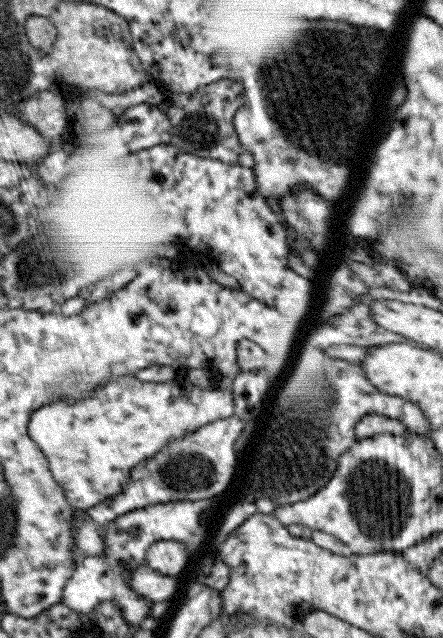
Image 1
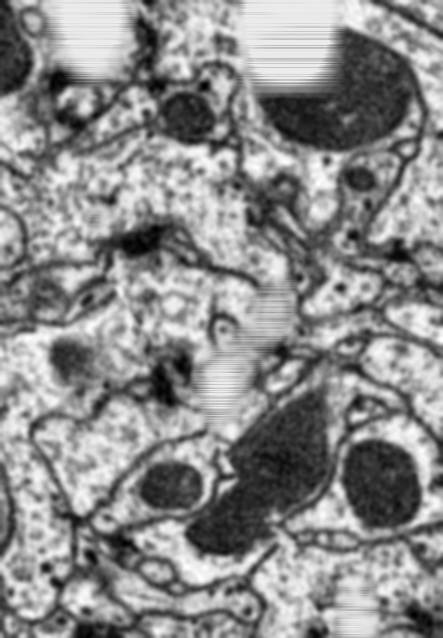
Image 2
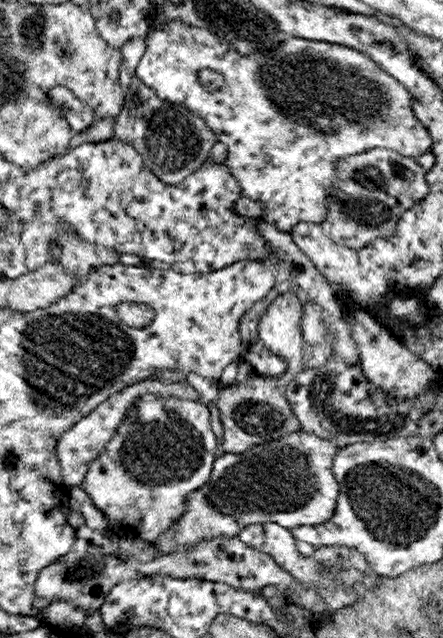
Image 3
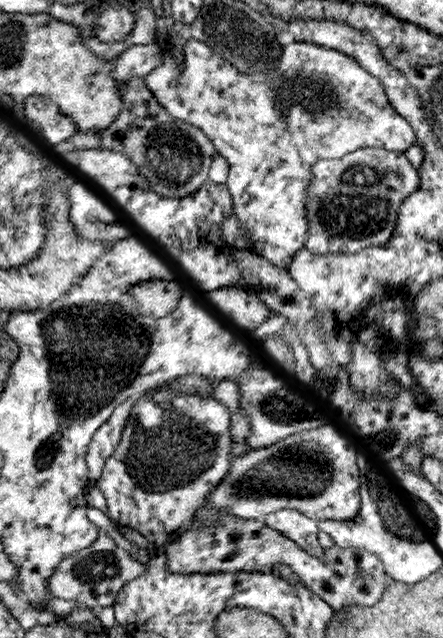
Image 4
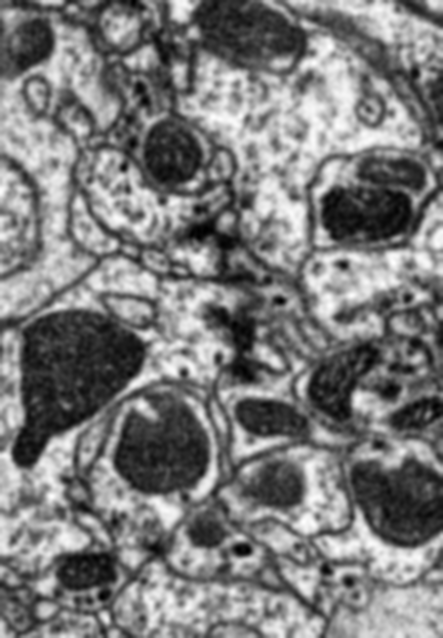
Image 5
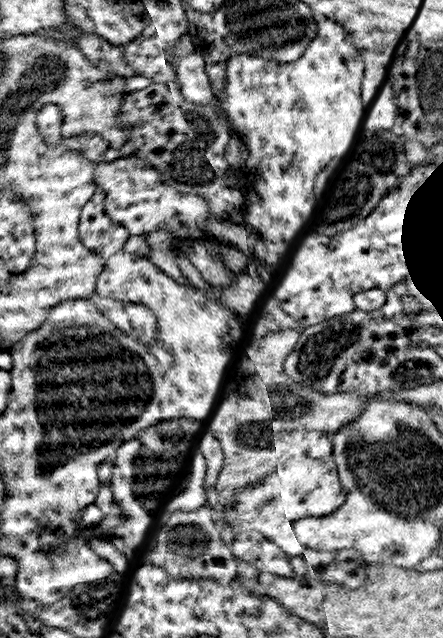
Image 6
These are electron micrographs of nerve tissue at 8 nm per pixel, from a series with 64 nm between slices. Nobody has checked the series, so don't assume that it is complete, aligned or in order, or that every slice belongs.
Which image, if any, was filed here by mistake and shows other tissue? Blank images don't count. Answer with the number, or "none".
none

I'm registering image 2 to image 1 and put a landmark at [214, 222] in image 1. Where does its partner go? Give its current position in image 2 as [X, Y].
[196, 200]

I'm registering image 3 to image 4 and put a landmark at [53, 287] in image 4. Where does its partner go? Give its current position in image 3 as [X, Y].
[38, 297]

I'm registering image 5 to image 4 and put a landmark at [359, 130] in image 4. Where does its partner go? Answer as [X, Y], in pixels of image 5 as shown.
[370, 126]

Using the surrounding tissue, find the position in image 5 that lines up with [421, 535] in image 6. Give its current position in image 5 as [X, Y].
[417, 555]

